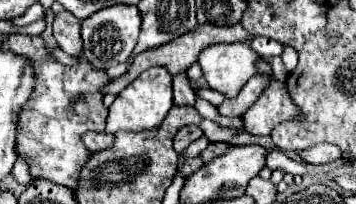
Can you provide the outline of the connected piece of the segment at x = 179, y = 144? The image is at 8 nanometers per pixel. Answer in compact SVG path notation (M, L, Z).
M182 127L176 137L174 137L174 151L180 153L184 151L192 141L196 141L198 137L202 137L202 129L200 127Z

